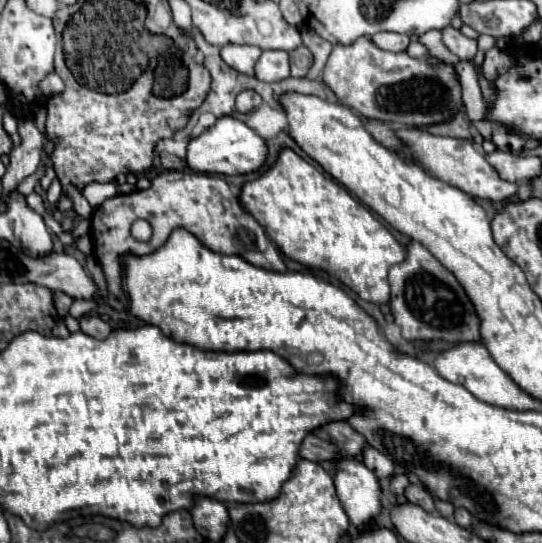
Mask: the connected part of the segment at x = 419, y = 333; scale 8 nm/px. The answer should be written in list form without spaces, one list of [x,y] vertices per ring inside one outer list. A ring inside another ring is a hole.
[[[411,242],[407,258],[389,270],[391,312],[401,334],[409,342],[481,342],[481,320],[463,286],[425,246]]]

